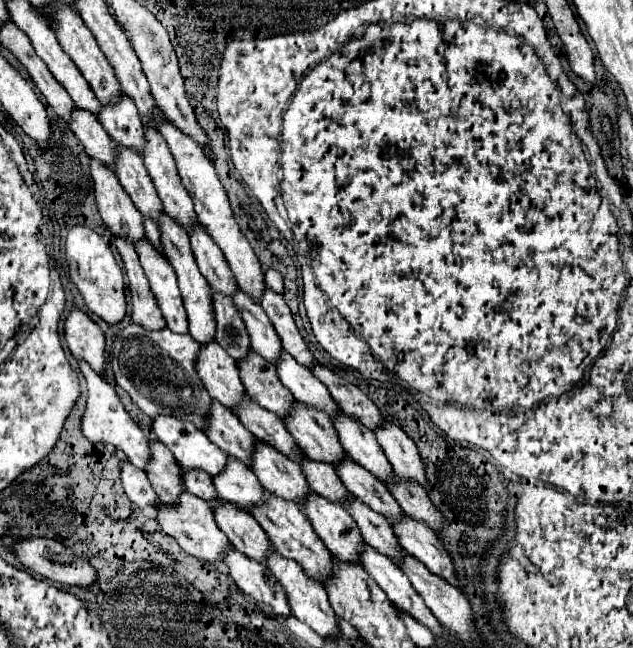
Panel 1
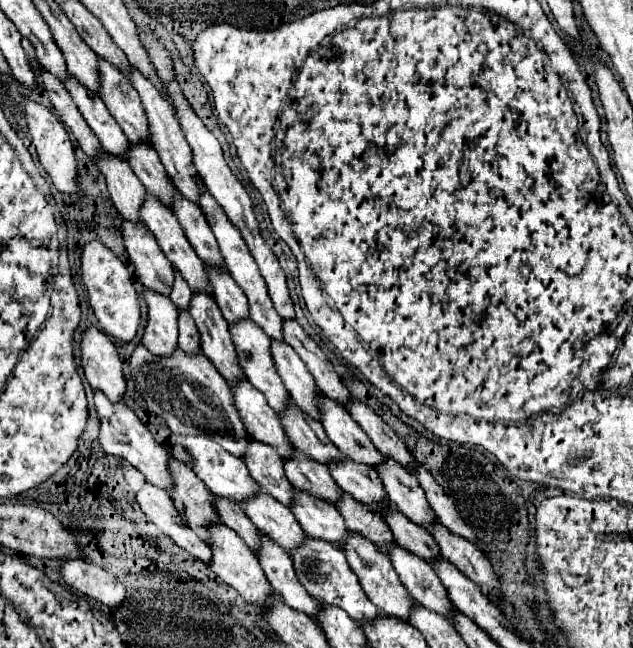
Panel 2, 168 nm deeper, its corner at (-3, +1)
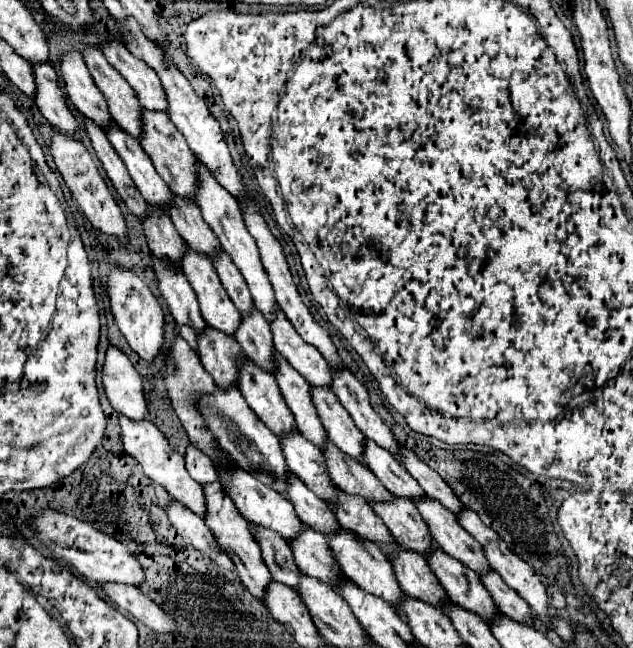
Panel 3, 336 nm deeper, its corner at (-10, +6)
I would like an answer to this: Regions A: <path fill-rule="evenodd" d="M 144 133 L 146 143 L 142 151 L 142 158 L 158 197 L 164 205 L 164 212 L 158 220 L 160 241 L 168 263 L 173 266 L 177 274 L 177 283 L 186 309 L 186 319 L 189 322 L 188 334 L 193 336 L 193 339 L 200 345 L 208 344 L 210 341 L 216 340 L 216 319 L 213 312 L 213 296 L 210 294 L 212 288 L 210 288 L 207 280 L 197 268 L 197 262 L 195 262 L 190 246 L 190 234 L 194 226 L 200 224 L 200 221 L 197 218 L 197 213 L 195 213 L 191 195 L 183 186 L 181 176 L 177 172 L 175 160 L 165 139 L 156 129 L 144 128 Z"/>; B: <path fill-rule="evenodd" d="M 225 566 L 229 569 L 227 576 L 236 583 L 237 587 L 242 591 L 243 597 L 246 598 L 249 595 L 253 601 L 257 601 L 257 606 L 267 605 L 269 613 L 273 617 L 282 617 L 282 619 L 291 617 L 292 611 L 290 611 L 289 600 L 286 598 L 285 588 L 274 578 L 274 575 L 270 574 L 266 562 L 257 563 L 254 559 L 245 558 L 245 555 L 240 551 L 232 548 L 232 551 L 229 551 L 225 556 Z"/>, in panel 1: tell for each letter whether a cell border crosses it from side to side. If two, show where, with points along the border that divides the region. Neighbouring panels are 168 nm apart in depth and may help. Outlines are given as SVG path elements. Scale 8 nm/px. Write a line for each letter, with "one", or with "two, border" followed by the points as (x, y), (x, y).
A: two, border (163, 212), (176, 222), (189, 234)
B: one

